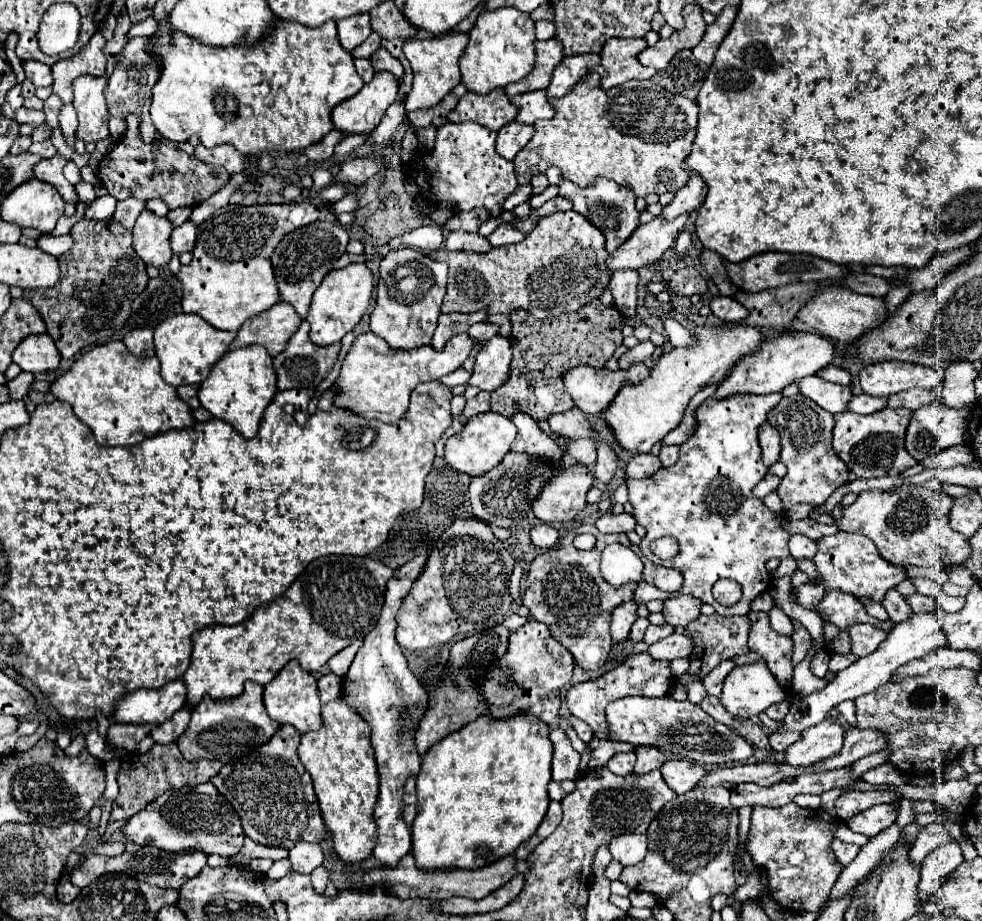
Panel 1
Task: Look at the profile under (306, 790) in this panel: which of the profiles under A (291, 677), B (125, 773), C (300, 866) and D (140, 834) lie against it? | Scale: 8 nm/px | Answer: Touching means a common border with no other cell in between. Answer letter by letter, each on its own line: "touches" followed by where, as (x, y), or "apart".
A: touches (293, 727)
B: touches (216, 773)
C: touches (303, 841)
D: touches (232, 806)

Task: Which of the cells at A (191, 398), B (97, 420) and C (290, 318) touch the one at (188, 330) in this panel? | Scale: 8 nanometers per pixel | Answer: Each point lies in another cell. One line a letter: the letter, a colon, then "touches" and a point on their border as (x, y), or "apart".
A: touches (188, 384)
B: touches (162, 376)
C: touches (231, 341)

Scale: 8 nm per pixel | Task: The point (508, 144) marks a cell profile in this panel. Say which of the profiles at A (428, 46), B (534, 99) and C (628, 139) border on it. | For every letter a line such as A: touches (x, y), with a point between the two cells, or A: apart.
A: apart
B: touches (523, 123)
C: touches (526, 142)

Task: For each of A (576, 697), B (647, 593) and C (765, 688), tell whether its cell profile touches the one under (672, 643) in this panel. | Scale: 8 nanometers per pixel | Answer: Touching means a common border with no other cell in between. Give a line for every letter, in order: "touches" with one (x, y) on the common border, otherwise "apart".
A: touches (656, 658)
B: apart
C: apart

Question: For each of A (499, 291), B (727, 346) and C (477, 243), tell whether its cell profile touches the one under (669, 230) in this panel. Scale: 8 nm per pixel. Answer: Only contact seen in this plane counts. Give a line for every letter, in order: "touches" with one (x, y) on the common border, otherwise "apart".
A: touches (605, 264)
B: apart
C: apart

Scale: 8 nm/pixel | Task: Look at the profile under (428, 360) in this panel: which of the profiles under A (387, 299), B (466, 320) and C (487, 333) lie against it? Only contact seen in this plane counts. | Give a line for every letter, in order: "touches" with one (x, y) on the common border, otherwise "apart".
A: touches (393, 347)
B: touches (446, 342)
C: touches (471, 337)

